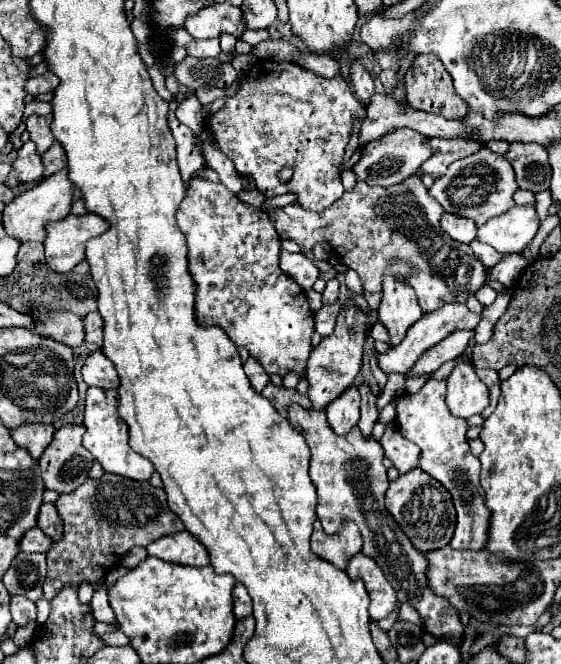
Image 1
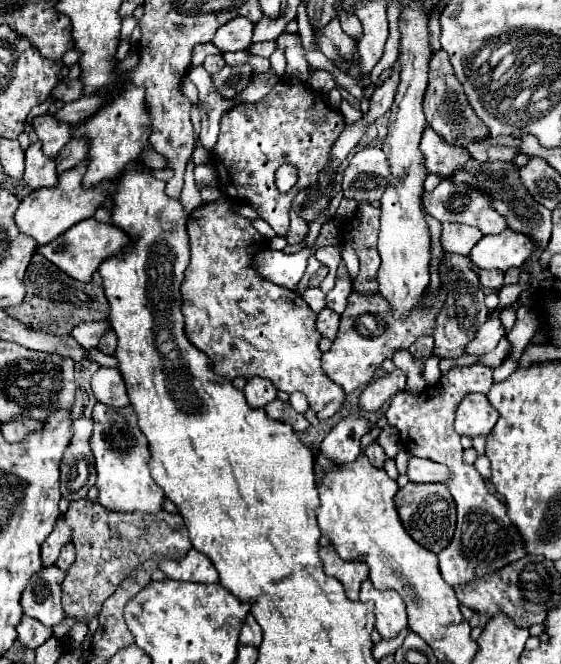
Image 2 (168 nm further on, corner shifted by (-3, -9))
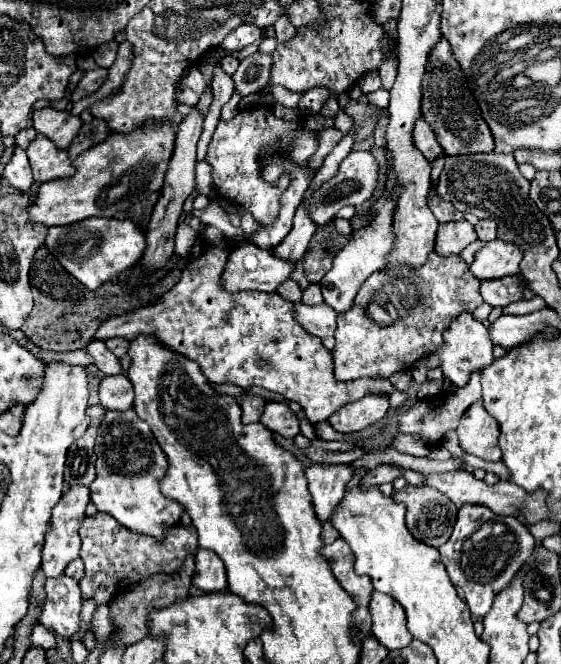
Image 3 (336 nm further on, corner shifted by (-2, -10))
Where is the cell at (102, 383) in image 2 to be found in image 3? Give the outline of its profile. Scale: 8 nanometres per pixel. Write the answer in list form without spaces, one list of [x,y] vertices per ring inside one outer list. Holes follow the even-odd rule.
[[[124,374],[104,376],[98,386],[98,396],[100,396],[100,404],[106,410],[128,410],[132,408],[132,400],[134,400],[132,384]]]

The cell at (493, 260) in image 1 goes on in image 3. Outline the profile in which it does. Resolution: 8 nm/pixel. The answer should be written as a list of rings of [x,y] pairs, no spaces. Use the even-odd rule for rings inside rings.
[[[504,276],[500,280],[484,280],[480,286],[480,294],[484,302],[490,306],[508,306],[510,302],[520,300],[522,294],[522,280],[520,276]]]

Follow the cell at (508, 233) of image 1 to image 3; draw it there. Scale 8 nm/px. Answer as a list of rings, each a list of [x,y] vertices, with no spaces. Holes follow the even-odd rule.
[[[496,238],[492,242],[486,242],[474,254],[474,262],[470,264],[470,272],[478,280],[514,276],[514,274],[518,274],[520,260],[522,260],[522,252],[520,252],[520,248],[516,248],[516,244]]]

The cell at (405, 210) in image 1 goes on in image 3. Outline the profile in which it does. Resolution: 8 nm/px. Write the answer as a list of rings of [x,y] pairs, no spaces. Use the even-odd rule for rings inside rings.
[[[462,312],[460,316],[456,316],[448,330],[444,332],[444,344],[436,350],[436,356],[442,360],[442,372],[448,380],[452,380],[456,386],[464,386],[468,382],[468,376],[486,366],[486,364],[492,364],[494,362],[494,356],[492,356],[492,342],[488,340],[488,328],[476,320],[472,316],[472,312]]]

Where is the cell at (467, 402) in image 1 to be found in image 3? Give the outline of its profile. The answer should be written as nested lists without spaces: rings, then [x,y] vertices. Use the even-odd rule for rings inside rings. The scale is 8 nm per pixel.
[[[482,400],[472,404],[460,418],[458,424],[460,446],[482,460],[492,460],[492,462],[500,460],[498,434],[500,434],[498,422],[494,416],[486,412]]]

